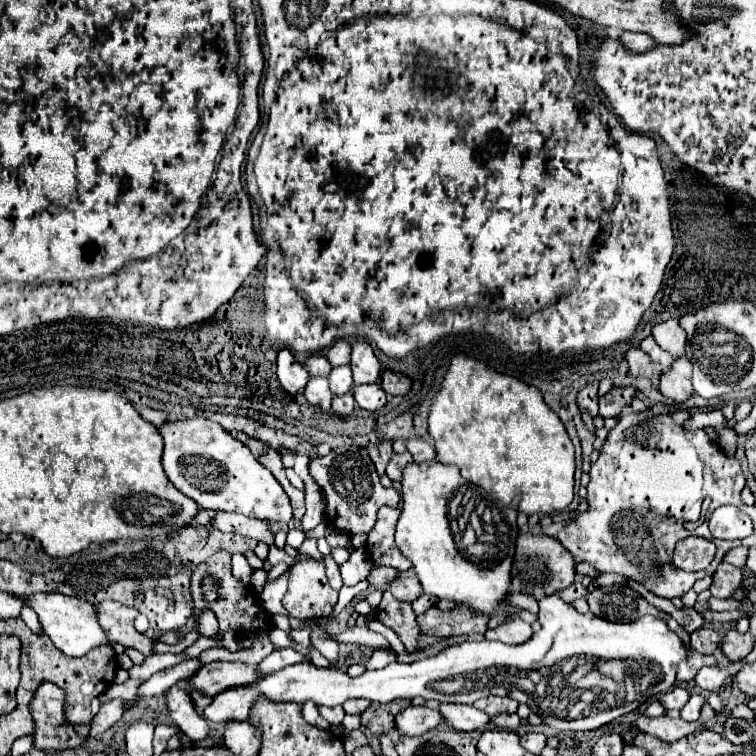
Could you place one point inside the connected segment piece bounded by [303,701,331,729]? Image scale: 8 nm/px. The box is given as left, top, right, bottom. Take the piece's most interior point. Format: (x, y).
(310, 712)

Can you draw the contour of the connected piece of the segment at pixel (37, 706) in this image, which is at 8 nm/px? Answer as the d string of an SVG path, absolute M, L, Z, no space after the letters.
M53 683L39 687L37 697L31 703L35 719L35 749L63 751L83 743L83 739L73 731L73 725L63 717L63 703L63 689Z

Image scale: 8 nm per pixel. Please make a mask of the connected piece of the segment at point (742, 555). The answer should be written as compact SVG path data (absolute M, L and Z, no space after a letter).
M735 547L731 549L727 555L725 555L725 563L731 563L735 567L745 567L745 561L747 561L747 555L749 555L749 549L747 547Z

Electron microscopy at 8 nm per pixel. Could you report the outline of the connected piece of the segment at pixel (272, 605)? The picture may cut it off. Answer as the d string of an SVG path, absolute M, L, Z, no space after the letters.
M287 573L279 581L267 581L267 585L265 585L259 601L261 601L261 607L269 615L277 615L277 613L285 613L287 615L287 611L281 605L285 589L287 589Z

